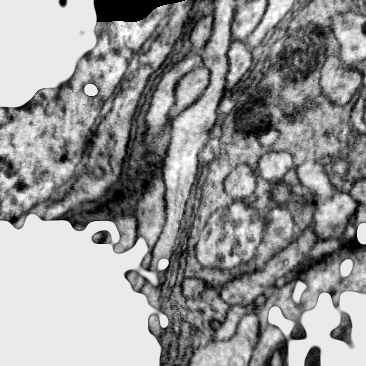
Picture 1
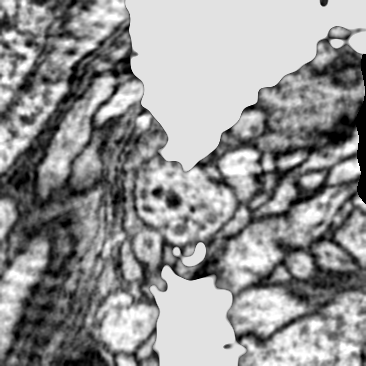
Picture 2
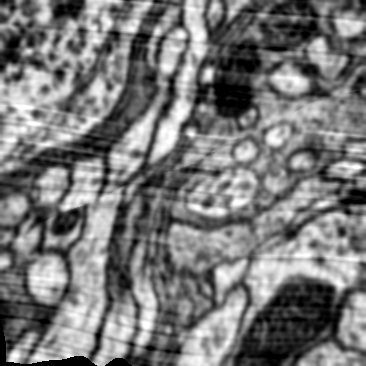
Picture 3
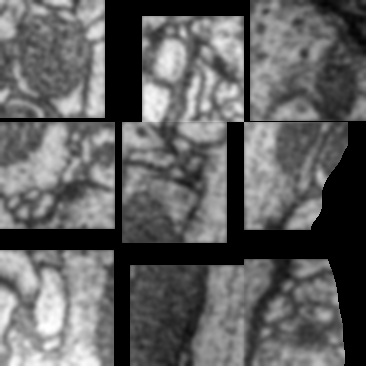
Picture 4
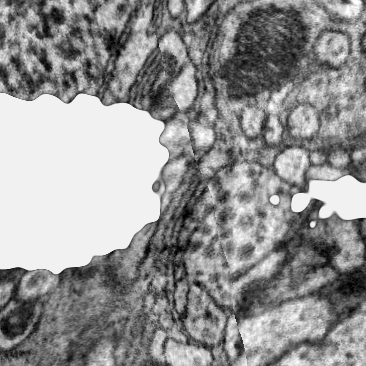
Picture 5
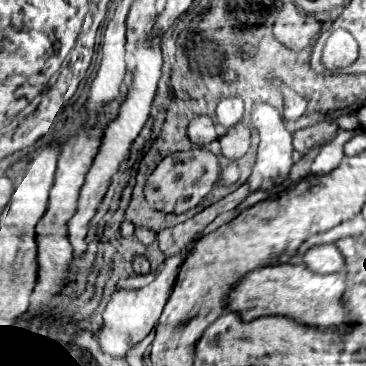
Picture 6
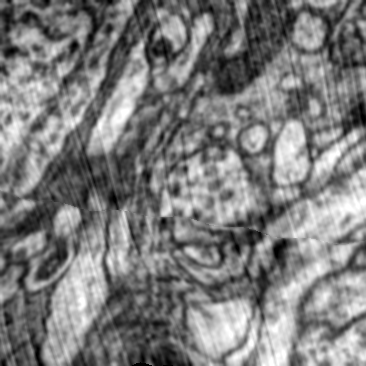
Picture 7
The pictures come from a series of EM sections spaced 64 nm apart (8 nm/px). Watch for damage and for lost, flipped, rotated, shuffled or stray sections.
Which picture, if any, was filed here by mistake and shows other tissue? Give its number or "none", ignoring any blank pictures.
4

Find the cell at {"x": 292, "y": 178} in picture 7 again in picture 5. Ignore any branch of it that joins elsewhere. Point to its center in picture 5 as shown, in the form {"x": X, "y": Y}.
{"x": 292, "y": 165}

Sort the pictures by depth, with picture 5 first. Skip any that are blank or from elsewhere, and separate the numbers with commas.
5, 2, 7, 6, 1, 3

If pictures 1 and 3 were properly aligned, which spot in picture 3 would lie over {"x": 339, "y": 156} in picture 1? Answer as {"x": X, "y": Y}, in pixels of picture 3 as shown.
{"x": 344, "y": 123}

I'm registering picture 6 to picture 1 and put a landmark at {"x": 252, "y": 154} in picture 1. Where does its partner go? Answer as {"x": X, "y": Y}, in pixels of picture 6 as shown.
{"x": 208, "y": 102}

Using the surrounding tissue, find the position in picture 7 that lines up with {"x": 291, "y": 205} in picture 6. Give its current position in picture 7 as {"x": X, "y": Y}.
{"x": 317, "y": 206}

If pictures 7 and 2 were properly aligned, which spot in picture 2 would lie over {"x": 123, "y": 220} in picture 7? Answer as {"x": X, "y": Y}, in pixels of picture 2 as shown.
{"x": 71, "y": 214}

